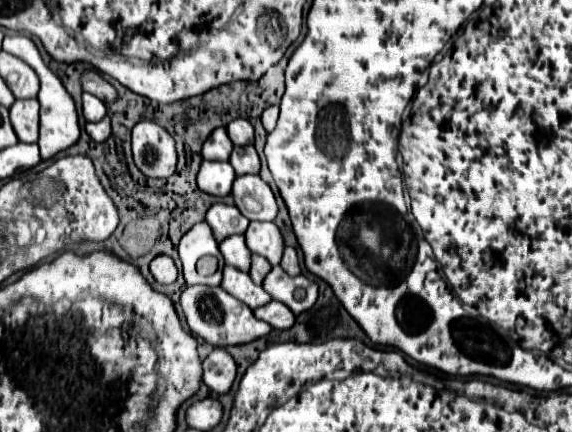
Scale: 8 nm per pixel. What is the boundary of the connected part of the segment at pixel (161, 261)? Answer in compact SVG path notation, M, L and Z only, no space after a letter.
M157 255L151 261L151 275L155 277L157 283L161 285L171 285L177 279L177 267L171 257L167 255Z

